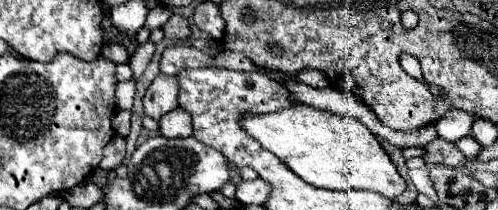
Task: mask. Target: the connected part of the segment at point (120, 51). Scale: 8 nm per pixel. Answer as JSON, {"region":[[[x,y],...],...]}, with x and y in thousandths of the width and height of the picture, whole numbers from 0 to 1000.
{"region":[[[217,205],[205,224],[205,262],[213,262],[217,281],[233,290],[233,300],[261,300],[261,262],[253,243],[253,224],[233,214],[233,205]]]}

